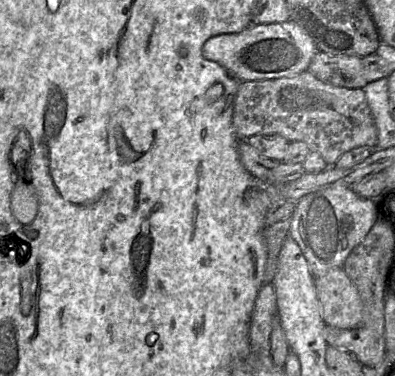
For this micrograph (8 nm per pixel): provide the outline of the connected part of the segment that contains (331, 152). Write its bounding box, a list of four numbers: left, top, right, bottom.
[233,70,377,166]

